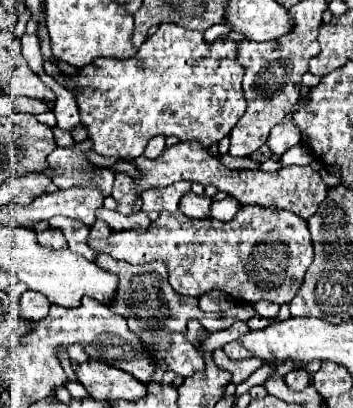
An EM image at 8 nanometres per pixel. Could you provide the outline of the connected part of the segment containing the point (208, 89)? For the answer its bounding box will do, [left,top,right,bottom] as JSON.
[64,24,246,160]

